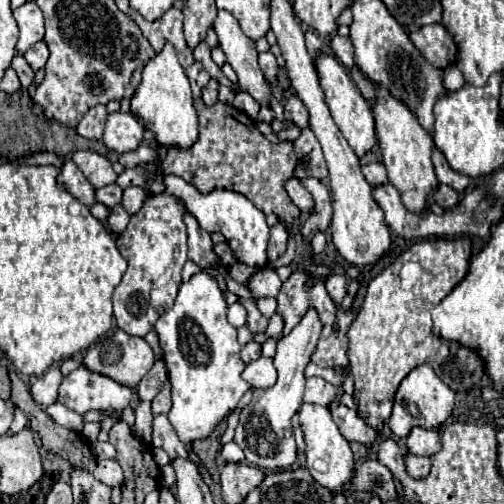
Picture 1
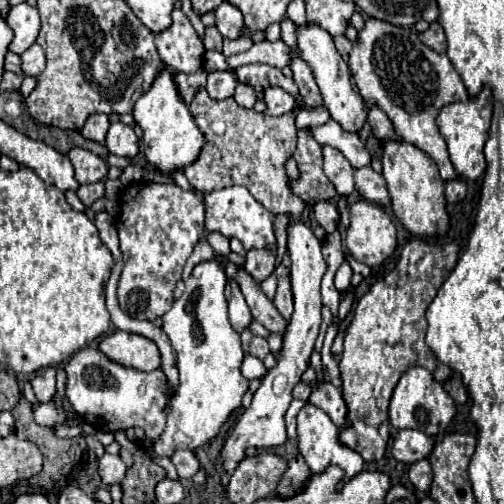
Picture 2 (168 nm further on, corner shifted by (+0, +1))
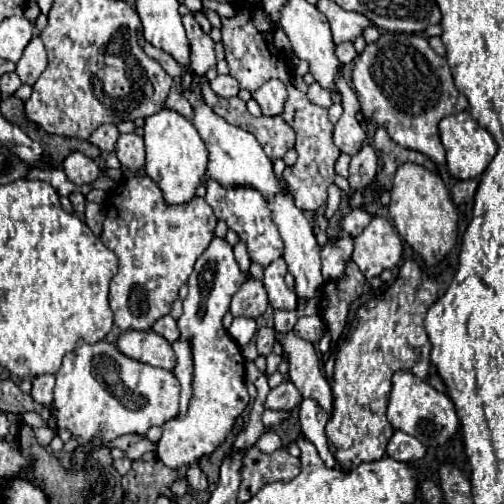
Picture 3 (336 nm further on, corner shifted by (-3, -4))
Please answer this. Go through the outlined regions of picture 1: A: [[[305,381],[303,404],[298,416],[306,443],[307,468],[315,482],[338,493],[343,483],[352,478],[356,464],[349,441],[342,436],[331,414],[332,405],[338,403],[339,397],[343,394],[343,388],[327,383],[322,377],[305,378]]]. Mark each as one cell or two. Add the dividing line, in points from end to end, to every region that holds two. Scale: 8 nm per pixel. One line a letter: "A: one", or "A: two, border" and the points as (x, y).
A: two, border (303, 403), (317, 403), (331, 407)

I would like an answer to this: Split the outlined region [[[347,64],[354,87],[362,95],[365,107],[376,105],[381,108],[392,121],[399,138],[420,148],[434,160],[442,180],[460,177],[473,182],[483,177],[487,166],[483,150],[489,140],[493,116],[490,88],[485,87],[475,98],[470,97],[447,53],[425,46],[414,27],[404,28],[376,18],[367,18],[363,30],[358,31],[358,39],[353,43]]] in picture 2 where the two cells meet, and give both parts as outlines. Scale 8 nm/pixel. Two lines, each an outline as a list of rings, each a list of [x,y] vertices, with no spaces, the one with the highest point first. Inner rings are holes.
[[[367,18],[363,30],[358,31],[347,64],[365,107],[376,105],[381,108],[392,121],[399,138],[420,148],[434,160],[442,180],[457,178],[436,118],[448,103],[468,102],[470,96],[447,53],[425,46],[414,27],[404,28]]]
[[[485,87],[475,98],[470,97],[468,102],[448,103],[438,113],[436,125],[447,145],[449,158],[457,177],[465,181],[475,181],[483,177],[486,171],[484,147],[489,140],[489,131],[493,116],[493,98],[490,88]]]

